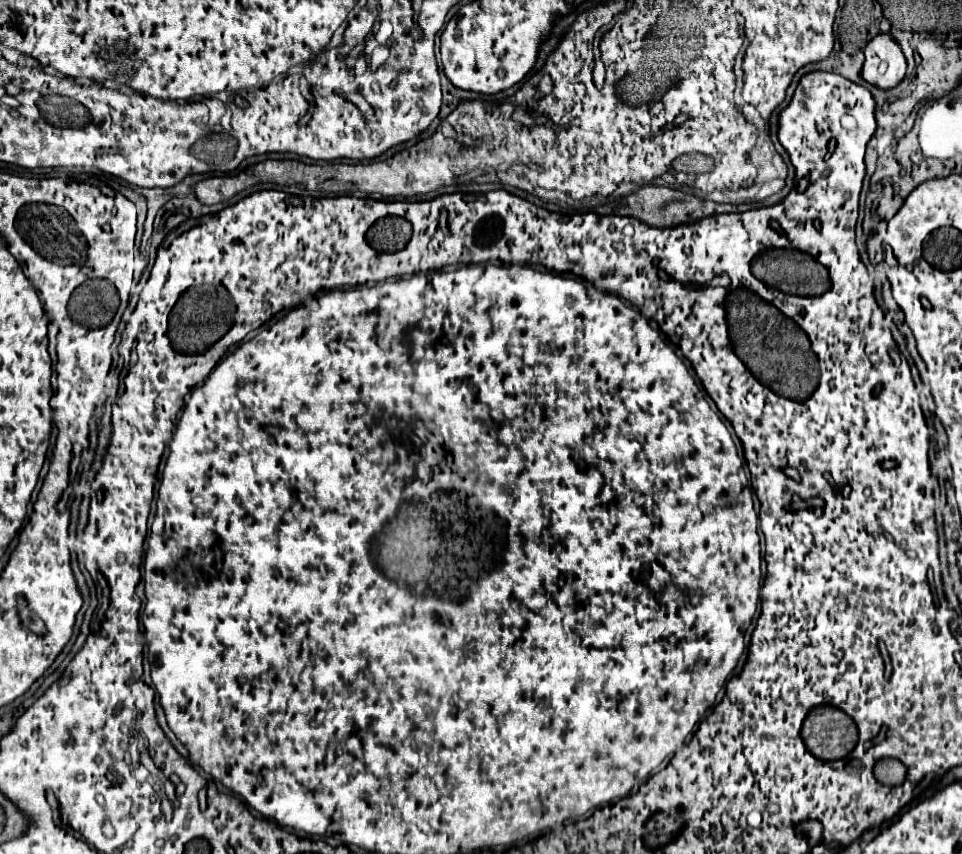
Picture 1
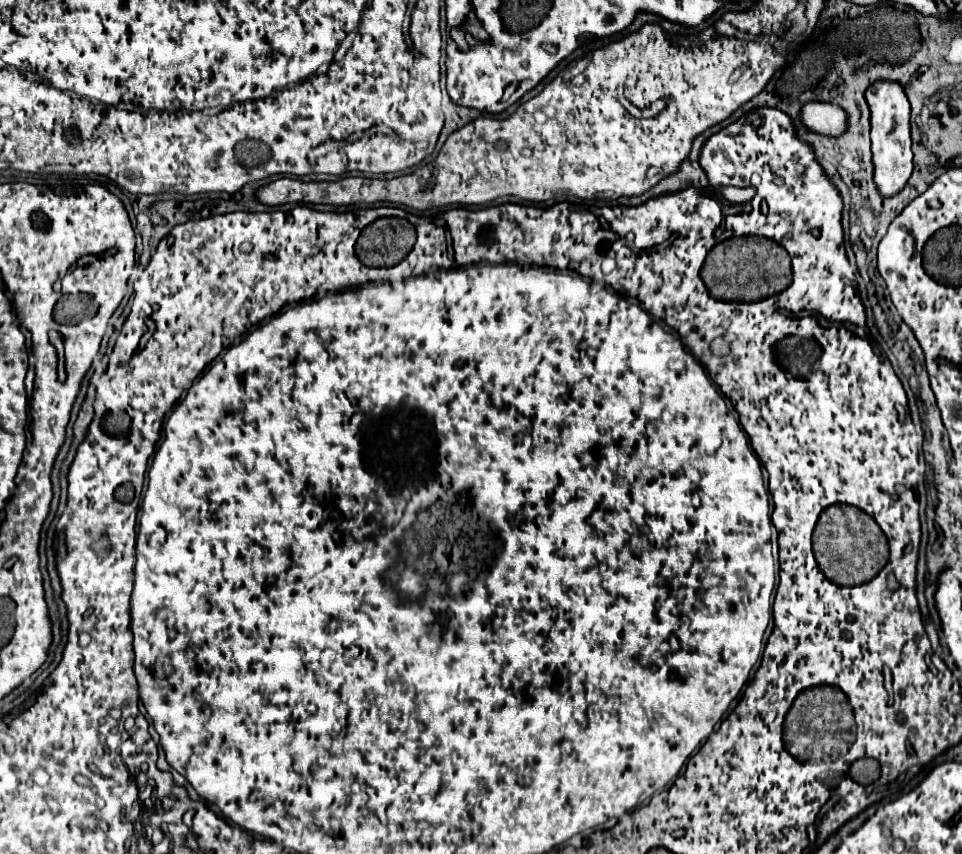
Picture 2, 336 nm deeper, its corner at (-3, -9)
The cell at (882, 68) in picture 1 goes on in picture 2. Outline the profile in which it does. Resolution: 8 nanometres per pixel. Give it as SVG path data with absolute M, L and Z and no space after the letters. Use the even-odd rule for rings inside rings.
M880 80L870 86L866 100L872 112L872 164L874 182L880 196L890 198L904 190L912 174L912 150L910 150L910 104L904 88L898 82Z

